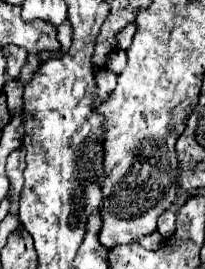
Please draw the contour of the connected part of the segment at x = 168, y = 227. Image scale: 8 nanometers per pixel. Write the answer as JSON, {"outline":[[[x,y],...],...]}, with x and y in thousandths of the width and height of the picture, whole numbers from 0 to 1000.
{"outline":[[[810,781],[780,810],[771,810],[771,862],[790,885],[829,885],[859,855],[859,796],[839,781]]]}

